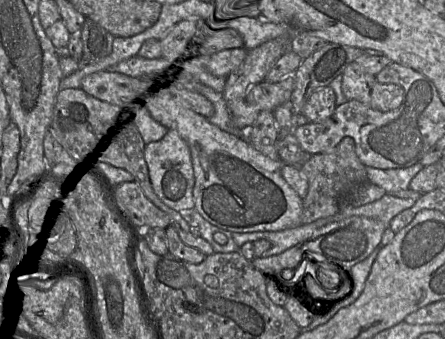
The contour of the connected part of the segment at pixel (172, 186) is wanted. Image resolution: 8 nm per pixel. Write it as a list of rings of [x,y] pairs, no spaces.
[[[168,130],[163,139],[150,143],[144,148],[144,158],[149,170],[149,177],[155,194],[171,209],[182,216],[195,210],[193,189],[195,176],[191,151],[188,143],[175,130]]]

